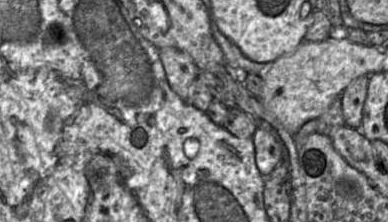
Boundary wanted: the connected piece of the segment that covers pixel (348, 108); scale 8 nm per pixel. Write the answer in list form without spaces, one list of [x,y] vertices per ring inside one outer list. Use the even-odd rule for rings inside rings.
[[[370,75],[354,79],[342,92],[341,102],[345,124],[359,128],[363,119],[363,107],[367,97]]]

